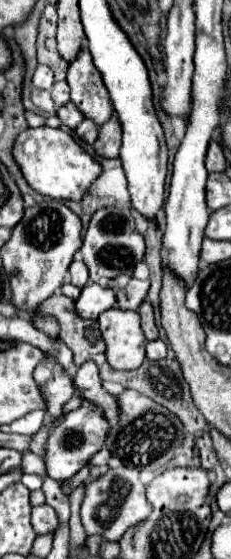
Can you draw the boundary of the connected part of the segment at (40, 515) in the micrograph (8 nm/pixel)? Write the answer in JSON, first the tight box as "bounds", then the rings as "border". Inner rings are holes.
{"bounds":[31,504,59,534],"border":[[[43,504],[43,506],[33,508],[31,524],[37,534],[55,534],[59,528],[59,516],[55,514],[55,510],[51,506]]]}

